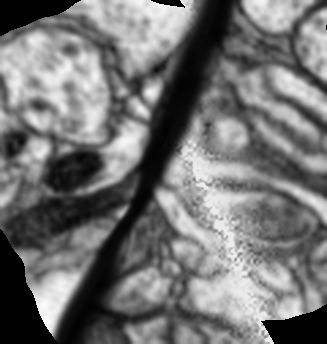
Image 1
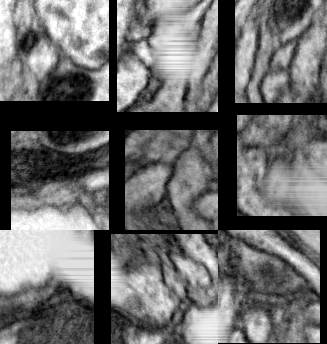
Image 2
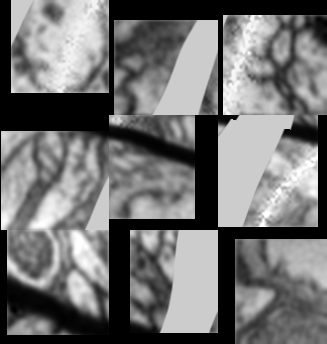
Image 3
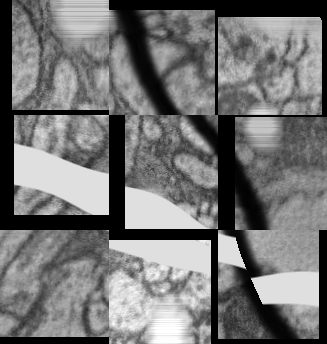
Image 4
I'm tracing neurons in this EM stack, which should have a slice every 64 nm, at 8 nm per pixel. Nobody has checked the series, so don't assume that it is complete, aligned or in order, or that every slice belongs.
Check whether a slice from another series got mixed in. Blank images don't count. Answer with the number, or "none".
none

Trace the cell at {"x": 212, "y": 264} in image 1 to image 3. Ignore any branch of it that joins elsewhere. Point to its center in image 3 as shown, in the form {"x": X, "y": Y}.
{"x": 259, "y": 70}

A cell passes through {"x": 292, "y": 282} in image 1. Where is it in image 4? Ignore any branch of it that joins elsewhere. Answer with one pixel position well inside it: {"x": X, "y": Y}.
{"x": 99, "y": 318}

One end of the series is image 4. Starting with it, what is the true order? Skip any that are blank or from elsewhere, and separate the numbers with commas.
4, 3, 2, 1

